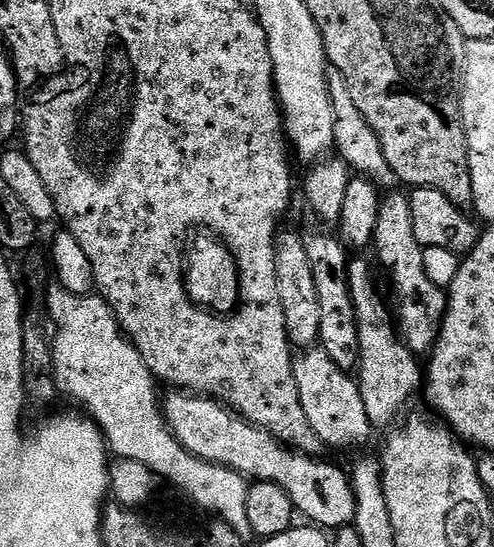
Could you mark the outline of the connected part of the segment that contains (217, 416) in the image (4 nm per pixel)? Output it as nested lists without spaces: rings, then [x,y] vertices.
[[[171,390],[168,393],[161,404],[163,418],[171,428],[171,433],[181,442],[181,446],[185,446],[185,450],[189,450],[197,458],[207,460],[211,464],[231,468],[248,481],[264,480],[281,486],[281,490],[285,490],[285,494],[293,502],[296,513],[302,519],[303,516],[307,519],[304,521],[310,522],[320,529],[338,530],[354,521],[355,495],[346,471],[342,472],[341,469],[334,468],[333,465],[326,464],[323,460],[315,460],[319,458],[312,458],[310,455],[296,452],[290,447],[280,444],[264,428],[258,428],[256,424],[249,423],[248,420],[228,408],[226,404],[221,404],[214,398],[192,394],[186,390]]]

